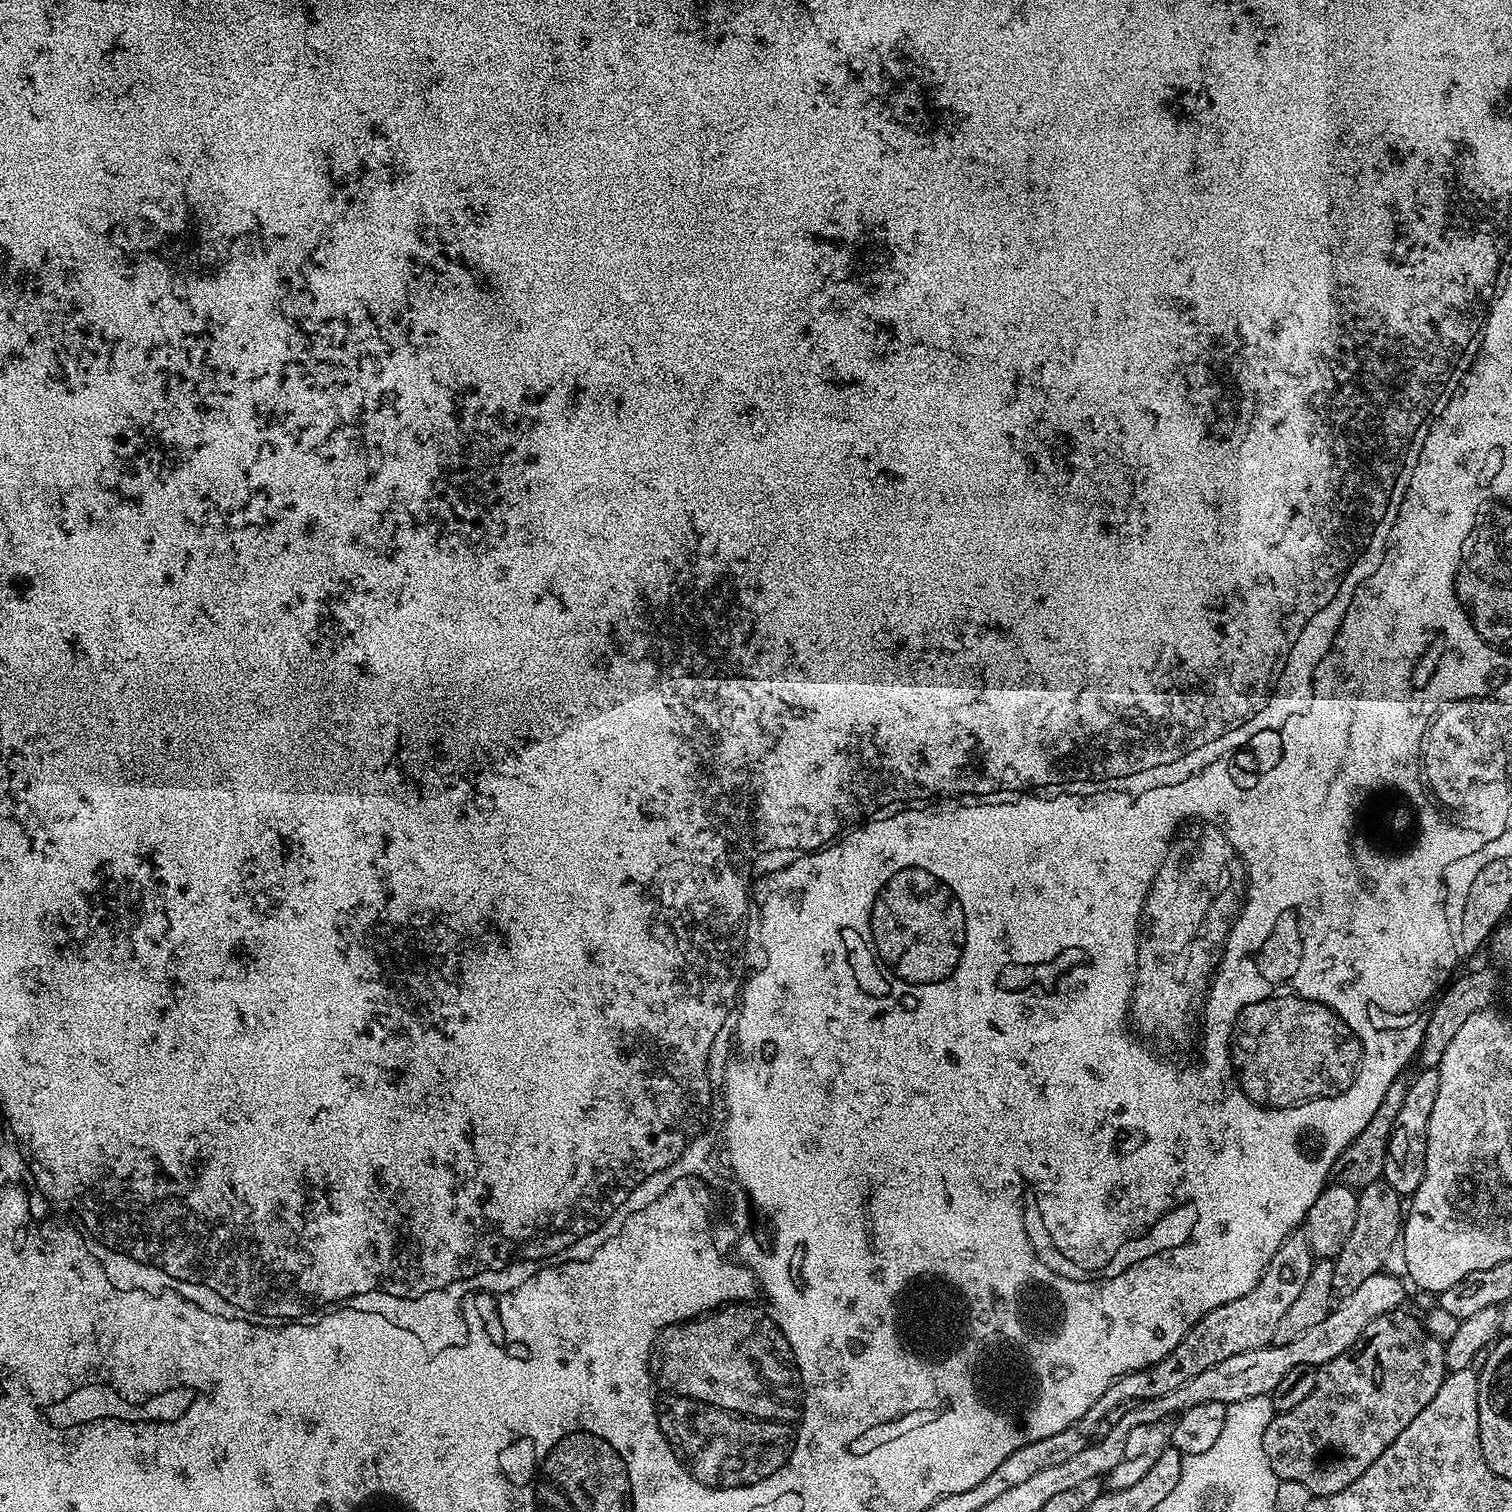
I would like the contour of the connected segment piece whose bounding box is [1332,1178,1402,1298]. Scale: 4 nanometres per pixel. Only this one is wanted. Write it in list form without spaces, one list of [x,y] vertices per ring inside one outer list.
[[[1383,1178],[1370,1182],[1370,1186],[1359,1189],[1358,1218],[1354,1218],[1354,1230],[1340,1255],[1334,1260],[1333,1293],[1337,1297],[1352,1296],[1366,1278],[1381,1271],[1388,1251],[1402,1236],[1402,1197]]]

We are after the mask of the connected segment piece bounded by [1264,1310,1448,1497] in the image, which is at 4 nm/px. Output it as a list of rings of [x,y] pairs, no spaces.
[[[1404,1311],[1387,1312],[1374,1318],[1374,1322],[1358,1334],[1354,1346],[1316,1368],[1314,1390],[1310,1390],[1294,1410],[1277,1412],[1273,1416],[1270,1426],[1266,1426],[1264,1449],[1279,1480],[1302,1482],[1313,1497],[1338,1494],[1338,1490],[1346,1490],[1350,1482],[1362,1478],[1362,1474],[1374,1466],[1374,1458],[1378,1458],[1378,1454],[1382,1454],[1382,1450],[1386,1450],[1386,1446],[1390,1446],[1390,1442],[1394,1442],[1394,1438],[1430,1406],[1430,1398],[1438,1394],[1448,1372],[1445,1341],[1431,1336],[1417,1317],[1415,1320]]]

